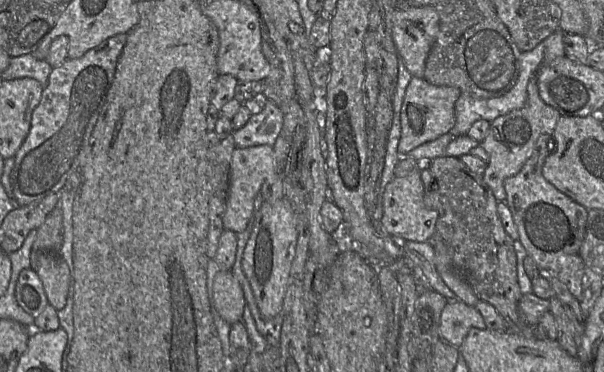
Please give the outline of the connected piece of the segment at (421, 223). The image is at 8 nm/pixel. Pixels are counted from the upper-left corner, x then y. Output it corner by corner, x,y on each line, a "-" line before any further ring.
417,168
407,176
395,177
387,186
383,196
383,216
381,224
385,231
393,238
402,238
407,241
426,242
432,239
436,232
436,223
439,218
439,213
436,210
430,209
424,202
425,188
421,179
421,169

